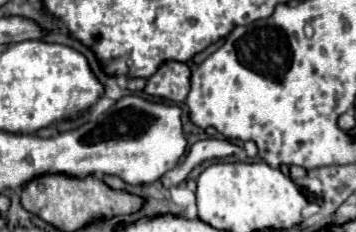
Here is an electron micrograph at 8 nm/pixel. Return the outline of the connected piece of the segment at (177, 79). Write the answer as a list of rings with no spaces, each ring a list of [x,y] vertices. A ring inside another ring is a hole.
[[[165,62],[159,70],[147,80],[145,94],[165,98],[171,102],[183,102],[189,92],[191,70],[183,62]]]

